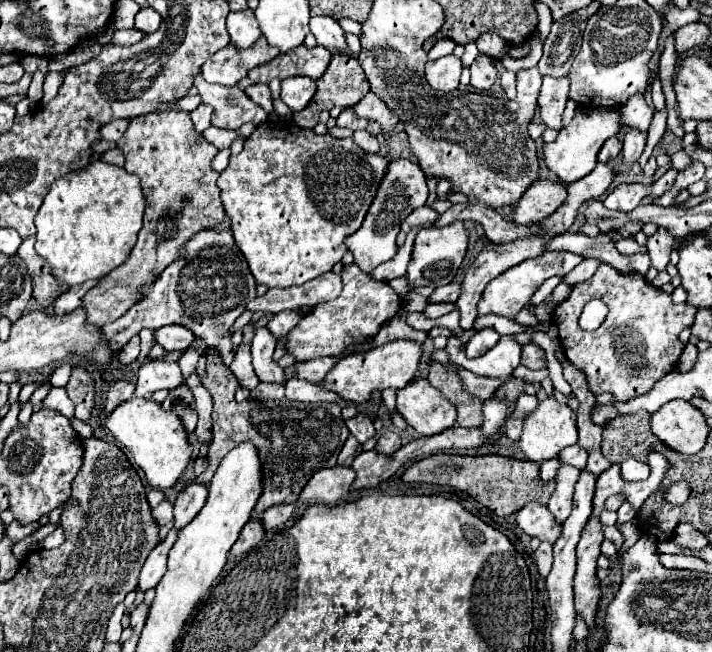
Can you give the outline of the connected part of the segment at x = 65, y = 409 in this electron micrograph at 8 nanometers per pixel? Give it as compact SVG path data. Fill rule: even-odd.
M52 387L48 395L42 401L42 408L57 410L68 419L75 417L74 404L63 387Z

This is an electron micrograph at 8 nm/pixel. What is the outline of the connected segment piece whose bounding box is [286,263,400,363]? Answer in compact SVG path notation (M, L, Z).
M356 263L346 265L342 271L344 289L338 299L320 303L312 309L312 313L304 315L300 323L286 337L286 349L292 351L292 357L302 363L316 357L338 355L346 349L346 345L360 343L368 337L374 337L384 323L388 323L400 305L400 297L394 289L384 281L374 281L368 273L362 273Z

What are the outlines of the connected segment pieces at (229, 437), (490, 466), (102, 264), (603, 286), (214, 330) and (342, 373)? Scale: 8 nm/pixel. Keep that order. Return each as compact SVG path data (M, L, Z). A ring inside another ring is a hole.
M208 365L202 385L214 399L214 411L212 411L212 441L206 455L208 467L202 475L196 477L196 481L208 485L222 457L236 445L250 441L260 455L262 489L264 489L262 497L258 499L258 505L254 507L252 519L260 517L268 507L282 503L296 503L306 481L310 481L310 477L316 471L336 465L338 453L350 435L340 415L342 407L336 403L302 403L286 397L280 401L238 403L234 399L238 381L226 365Z
M430 455L422 461L412 463L402 481L422 481L422 483L436 483L436 485L450 485L460 491L466 491L484 507L492 509L500 517L510 517L518 513L524 505L538 501L546 505L554 491L554 481L542 481L538 477L538 463L520 461L500 455L484 455L484 457L462 457L462 455Z
M104 161L72 171L54 181L36 215L36 253L50 265L58 283L82 285L100 279L130 255L142 229L144 195L140 179Z
M600 263L588 281L572 285L568 299L554 309L554 321L560 327L560 345L568 361L586 375L594 395L608 391L616 401L648 393L658 379L674 369L684 349L678 335L694 323L694 315L694 307L688 303L674 305L670 295L650 285L644 275L634 271L622 275L608 263ZM590 299L602 299L610 309L606 321L592 333L578 325L580 311Z
M214 229L196 233L182 249L180 261L174 261L164 269L162 277L156 279L146 297L132 305L120 319L102 327L110 347L124 347L142 329L158 329L176 323L188 327L196 337L204 339L208 347L216 347L222 353L224 363L230 365L234 353L228 329L242 315L246 303L256 297L256 281L244 255L238 257L238 253L230 229L224 229L222 233Z
M394 339L380 347L374 347L366 353L352 353L340 359L334 369L324 377L322 387L342 395L346 401L368 401L374 389L400 389L416 377L418 365L422 359L422 343L408 339Z

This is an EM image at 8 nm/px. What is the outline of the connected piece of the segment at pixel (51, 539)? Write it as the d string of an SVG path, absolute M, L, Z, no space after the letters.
M58 525L56 531L54 531L52 535L48 535L46 539L40 541L40 547L44 547L44 549L52 549L52 547L58 547L62 541L64 541L64 531L62 531L62 527Z

